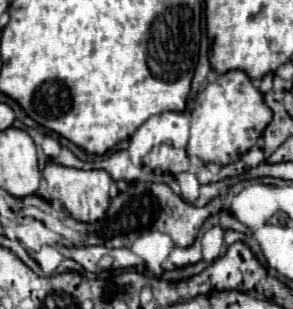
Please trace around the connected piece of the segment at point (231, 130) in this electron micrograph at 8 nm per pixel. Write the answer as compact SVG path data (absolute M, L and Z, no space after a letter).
M230 70L198 94L186 152L204 162L216 162L222 166L230 164L256 144L262 130L270 124L270 118L272 110L266 106L262 92L254 86L248 74L242 70Z

